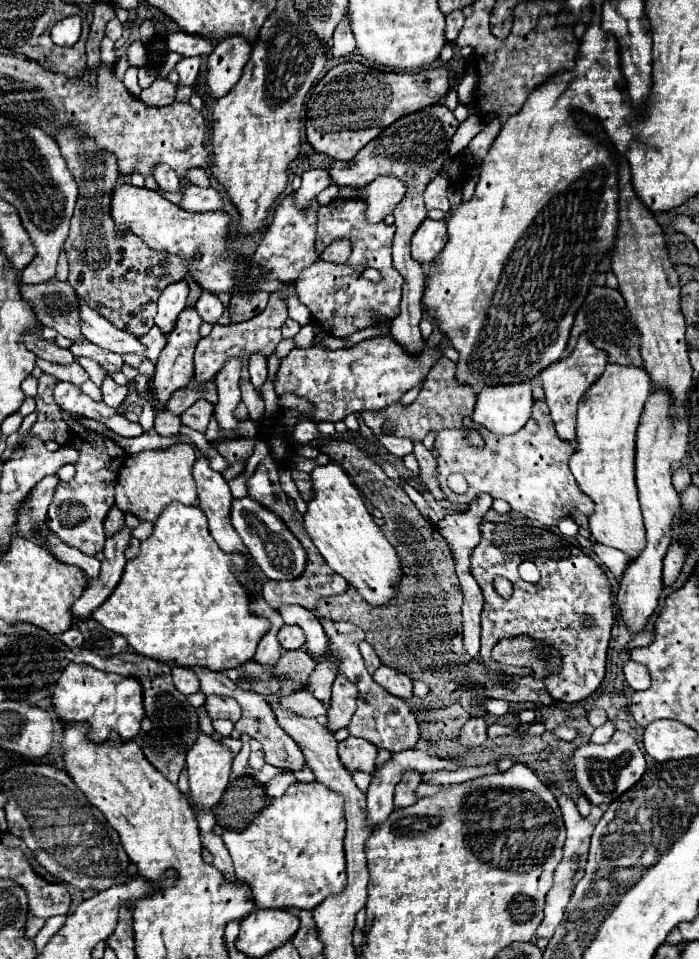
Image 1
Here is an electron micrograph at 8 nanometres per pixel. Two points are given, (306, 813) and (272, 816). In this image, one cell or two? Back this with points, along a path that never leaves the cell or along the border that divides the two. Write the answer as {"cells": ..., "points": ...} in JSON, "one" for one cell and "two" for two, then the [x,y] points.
{"cells":"one","points":[[289,817]]}

